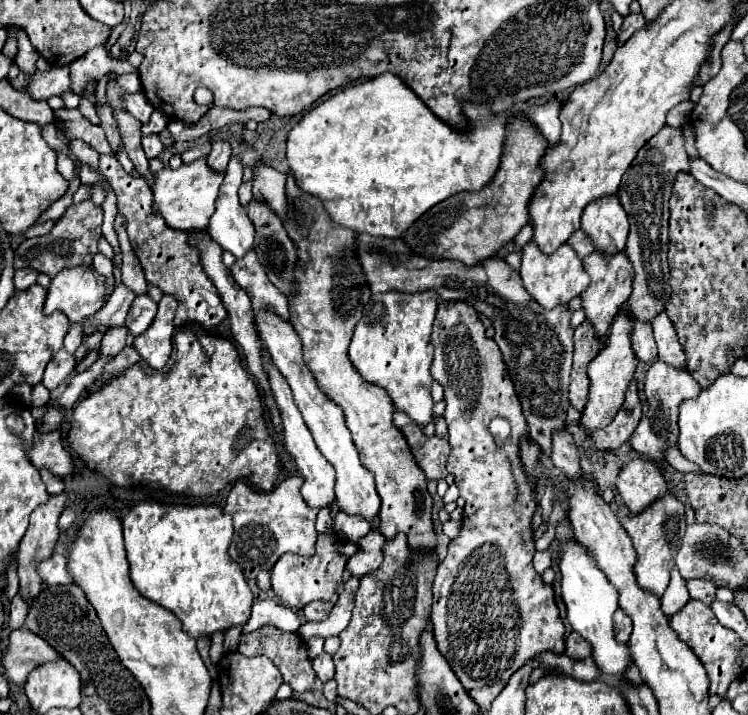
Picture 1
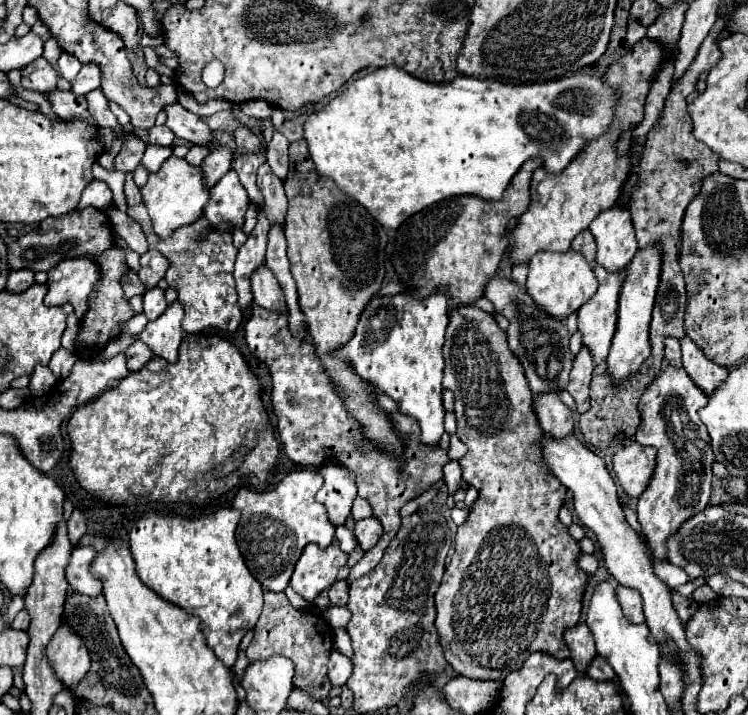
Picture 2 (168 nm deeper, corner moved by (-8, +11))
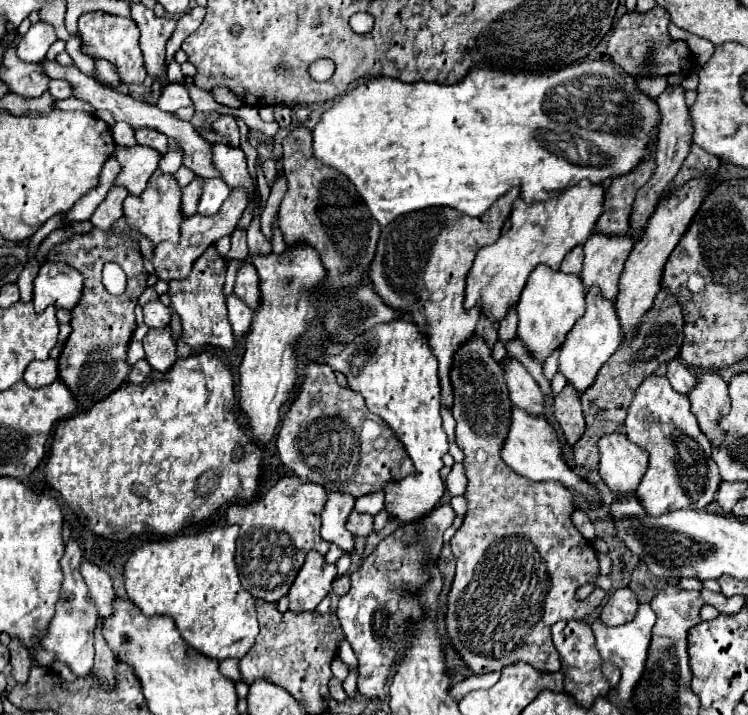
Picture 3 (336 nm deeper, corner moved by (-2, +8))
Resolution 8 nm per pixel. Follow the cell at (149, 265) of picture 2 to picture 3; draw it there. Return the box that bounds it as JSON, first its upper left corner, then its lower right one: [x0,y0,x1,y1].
[152,190,248,280]

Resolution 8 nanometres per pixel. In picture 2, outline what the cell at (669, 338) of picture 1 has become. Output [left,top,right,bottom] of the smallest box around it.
[680,337,730,397]

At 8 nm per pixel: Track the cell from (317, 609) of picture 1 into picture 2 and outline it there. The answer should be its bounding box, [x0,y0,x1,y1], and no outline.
[330,581,348,605]

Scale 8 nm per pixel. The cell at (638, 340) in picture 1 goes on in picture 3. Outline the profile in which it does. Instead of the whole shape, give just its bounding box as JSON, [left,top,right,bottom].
[666,358,696,394]

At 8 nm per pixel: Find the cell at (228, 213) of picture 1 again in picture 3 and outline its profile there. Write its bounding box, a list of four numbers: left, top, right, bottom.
[198,178,230,216]

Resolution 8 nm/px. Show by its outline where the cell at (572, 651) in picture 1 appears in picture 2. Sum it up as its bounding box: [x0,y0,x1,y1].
[564,623,596,675]

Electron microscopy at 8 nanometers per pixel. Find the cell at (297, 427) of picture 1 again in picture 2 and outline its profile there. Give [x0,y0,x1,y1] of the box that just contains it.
[316,461,358,527]

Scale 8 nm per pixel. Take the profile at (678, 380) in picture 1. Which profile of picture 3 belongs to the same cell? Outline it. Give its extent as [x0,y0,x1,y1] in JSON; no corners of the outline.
[626,376,722,518]

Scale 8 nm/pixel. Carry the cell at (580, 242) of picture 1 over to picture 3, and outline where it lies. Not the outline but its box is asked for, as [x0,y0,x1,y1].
[560,246,584,274]

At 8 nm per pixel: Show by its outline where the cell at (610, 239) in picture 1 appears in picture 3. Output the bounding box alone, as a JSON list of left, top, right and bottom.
[580,232,634,300]

